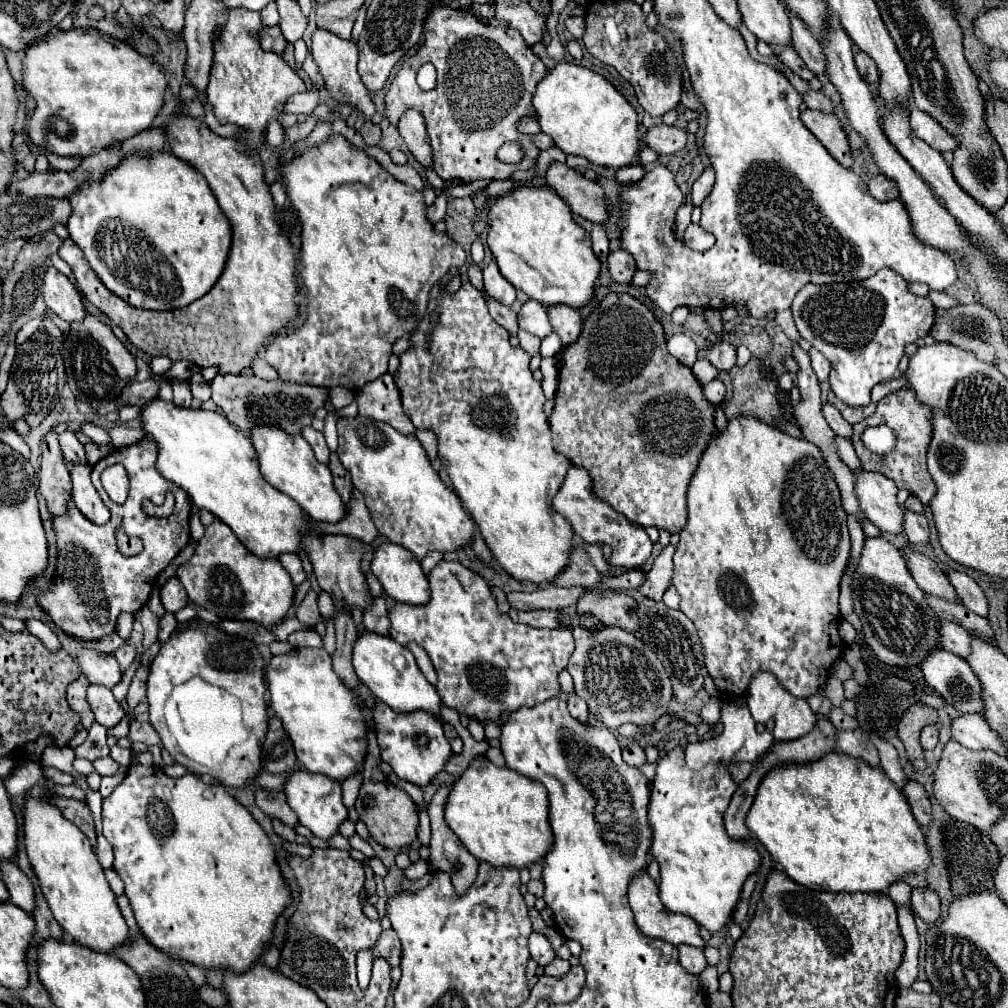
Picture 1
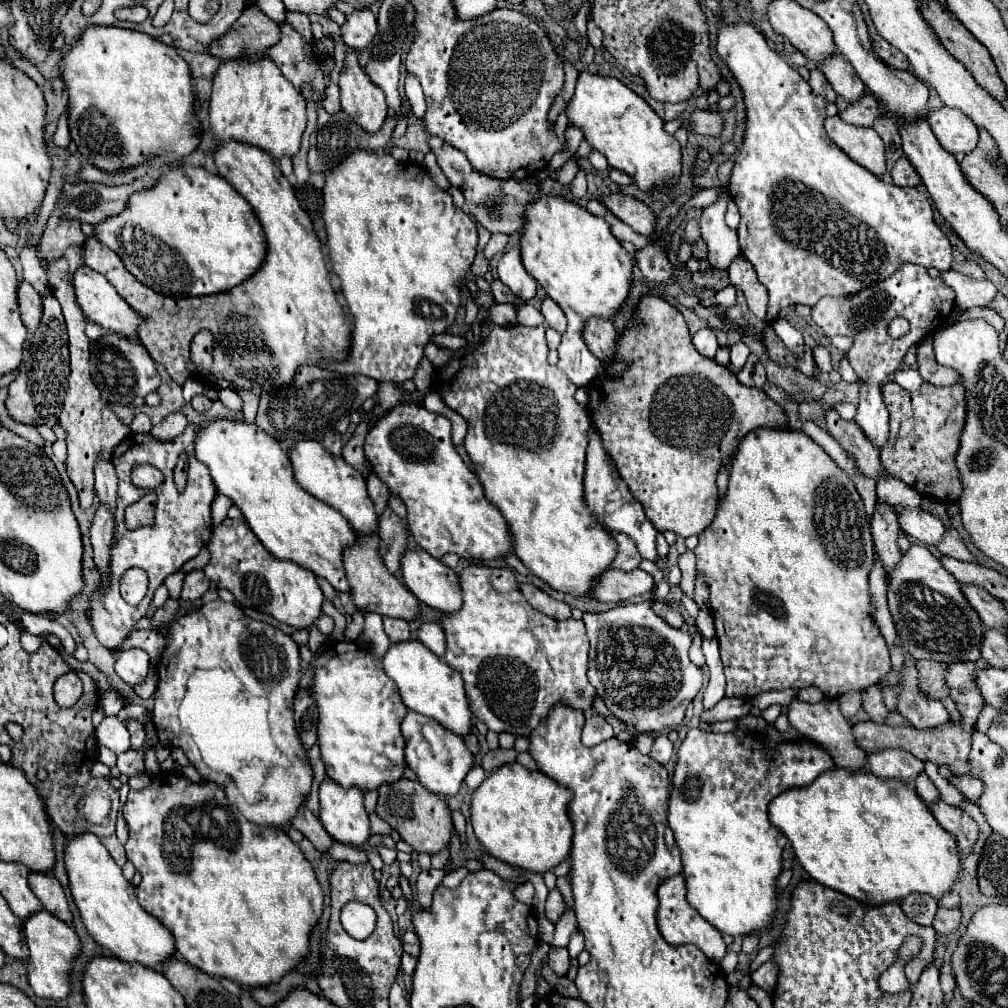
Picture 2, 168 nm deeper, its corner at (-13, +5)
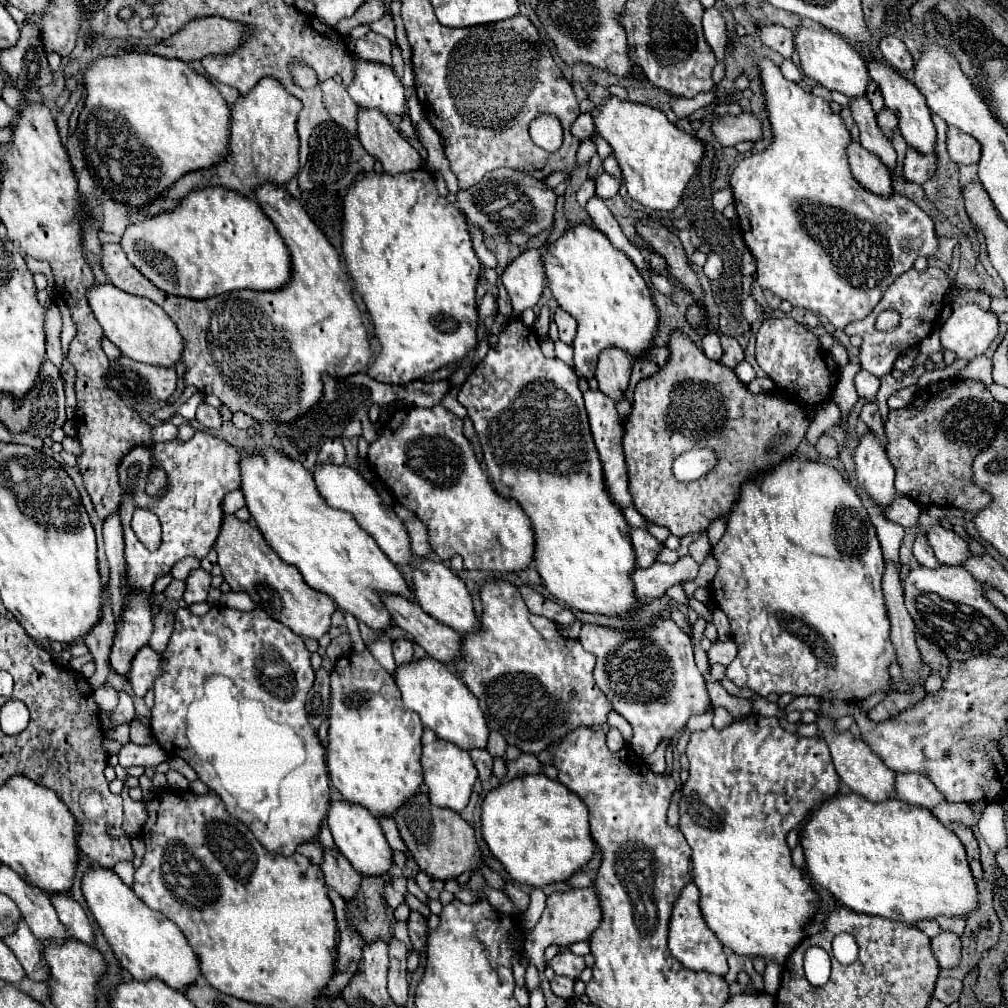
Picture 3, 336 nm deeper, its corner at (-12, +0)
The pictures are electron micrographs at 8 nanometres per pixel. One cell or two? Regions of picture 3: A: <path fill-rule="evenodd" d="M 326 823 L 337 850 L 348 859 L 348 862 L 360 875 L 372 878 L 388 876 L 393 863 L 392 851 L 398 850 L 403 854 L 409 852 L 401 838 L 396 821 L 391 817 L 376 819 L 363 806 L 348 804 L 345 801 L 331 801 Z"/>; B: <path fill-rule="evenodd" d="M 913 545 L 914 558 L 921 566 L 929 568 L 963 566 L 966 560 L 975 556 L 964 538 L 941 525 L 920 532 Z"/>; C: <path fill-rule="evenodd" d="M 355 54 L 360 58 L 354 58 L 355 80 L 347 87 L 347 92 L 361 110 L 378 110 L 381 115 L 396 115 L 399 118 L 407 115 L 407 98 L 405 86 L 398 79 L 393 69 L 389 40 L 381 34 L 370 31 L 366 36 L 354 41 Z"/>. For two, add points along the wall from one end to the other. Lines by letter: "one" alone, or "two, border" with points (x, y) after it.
A: two, border (379, 819), (378, 822), (383, 836), (393, 850)
B: two, border (927, 531), (928, 543), (932, 548), (935, 558), (941, 564)
C: two, border (360, 59), (365, 59), (368, 62), (383, 63), (392, 67)

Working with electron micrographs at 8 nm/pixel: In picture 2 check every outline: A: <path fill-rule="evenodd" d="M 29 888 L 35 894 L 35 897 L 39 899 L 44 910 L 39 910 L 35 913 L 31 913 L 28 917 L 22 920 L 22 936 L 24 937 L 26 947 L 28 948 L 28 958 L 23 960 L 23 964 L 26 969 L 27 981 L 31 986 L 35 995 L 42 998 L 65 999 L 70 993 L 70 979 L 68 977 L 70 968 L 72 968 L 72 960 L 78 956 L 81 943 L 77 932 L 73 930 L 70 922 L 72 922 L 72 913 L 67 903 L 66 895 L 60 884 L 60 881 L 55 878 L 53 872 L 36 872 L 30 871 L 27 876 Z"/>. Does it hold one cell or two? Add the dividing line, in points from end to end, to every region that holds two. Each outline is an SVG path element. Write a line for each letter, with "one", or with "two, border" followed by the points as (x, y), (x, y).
A: two, border (44, 910), (57, 917), (69, 924)

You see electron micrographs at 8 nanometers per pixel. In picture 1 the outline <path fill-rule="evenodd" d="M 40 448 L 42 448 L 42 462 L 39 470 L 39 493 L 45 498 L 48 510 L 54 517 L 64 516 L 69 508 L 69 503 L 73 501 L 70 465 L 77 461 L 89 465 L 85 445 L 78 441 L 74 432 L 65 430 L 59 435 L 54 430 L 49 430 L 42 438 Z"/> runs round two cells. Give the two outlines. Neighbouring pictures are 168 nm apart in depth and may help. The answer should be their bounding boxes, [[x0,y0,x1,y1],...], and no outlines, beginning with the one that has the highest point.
[[39,430,73,517],[59,430,89,466]]

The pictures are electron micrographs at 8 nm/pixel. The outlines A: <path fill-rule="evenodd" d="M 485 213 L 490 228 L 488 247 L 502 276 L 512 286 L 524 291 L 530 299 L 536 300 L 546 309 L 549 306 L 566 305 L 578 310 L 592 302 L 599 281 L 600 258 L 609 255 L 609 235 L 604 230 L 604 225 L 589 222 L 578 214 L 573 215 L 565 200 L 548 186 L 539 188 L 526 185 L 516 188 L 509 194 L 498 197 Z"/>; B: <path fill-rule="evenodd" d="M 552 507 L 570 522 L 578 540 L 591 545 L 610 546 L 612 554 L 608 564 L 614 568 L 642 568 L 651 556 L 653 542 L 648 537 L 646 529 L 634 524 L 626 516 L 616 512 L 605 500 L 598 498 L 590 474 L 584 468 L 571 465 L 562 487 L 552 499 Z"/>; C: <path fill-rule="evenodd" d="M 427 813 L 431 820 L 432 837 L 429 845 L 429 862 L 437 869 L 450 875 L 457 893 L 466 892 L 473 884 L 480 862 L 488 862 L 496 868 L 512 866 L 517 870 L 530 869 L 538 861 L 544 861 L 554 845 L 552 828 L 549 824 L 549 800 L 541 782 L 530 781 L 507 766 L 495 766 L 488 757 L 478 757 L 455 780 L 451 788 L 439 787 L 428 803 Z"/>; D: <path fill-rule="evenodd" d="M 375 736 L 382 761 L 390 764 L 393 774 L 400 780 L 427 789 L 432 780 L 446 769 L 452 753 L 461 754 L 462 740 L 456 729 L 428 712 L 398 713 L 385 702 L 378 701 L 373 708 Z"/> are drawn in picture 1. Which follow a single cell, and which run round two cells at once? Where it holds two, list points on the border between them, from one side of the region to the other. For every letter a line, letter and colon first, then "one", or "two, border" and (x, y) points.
A: two, border (573, 215), (572, 217), (588, 234), (591, 248), (599, 259)
B: one
C: two, border (451, 790), (445, 801), (443, 818), (459, 841), (480, 861)
D: two, border (443, 723), (443, 733), (453, 751)

